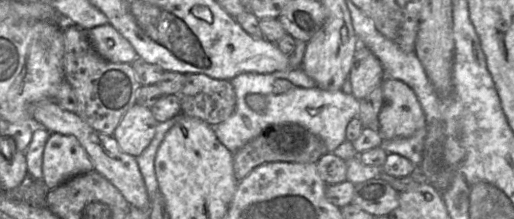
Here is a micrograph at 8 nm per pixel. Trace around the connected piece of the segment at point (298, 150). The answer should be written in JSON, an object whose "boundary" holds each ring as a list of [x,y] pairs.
{"boundary":[[[282,123],[266,128],[257,137],[247,142],[233,154],[233,170],[239,182],[254,168],[273,162],[317,163],[328,153],[322,140],[304,127],[293,123]]]}

